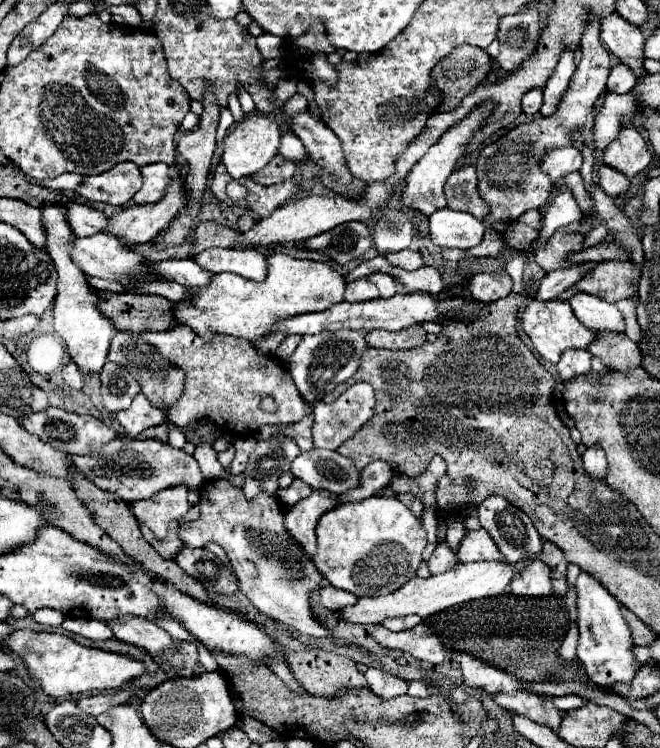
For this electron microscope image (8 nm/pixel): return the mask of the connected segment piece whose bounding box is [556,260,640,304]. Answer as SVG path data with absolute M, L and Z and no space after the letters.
M600 262L594 270L584 274L580 282L576 282L572 288L560 292L556 300L566 302L576 292L586 292L592 296L598 296L610 304L616 304L618 300L626 296L636 296L638 292L638 278L640 268L636 268L632 262Z

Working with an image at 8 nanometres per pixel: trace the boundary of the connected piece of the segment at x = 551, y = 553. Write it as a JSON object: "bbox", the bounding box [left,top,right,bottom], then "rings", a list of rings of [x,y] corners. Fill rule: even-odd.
{"bbox":[538,540,568,596],"rings":[[[544,540],[544,550],[542,554],[538,556],[544,564],[550,566],[552,570],[552,588],[554,588],[554,594],[558,596],[566,596],[566,570],[568,570],[568,562],[562,554],[562,550],[554,544],[554,542],[548,542]]]}

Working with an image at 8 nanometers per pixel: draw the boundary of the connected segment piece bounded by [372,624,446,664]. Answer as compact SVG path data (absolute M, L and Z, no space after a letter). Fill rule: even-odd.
M418 624L404 632L390 632L384 626L378 626L372 632L372 638L384 648L406 652L430 664L440 664L446 656L446 648L434 638L434 634L430 634L430 626L426 624Z

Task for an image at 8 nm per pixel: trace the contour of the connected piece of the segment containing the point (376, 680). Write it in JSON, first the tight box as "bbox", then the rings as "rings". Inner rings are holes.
{"bbox":[366,668,408,698],"rings":[[[368,668],[366,670],[366,682],[368,688],[378,696],[378,698],[396,698],[400,694],[406,694],[408,690],[408,682],[404,682],[402,678],[396,678],[388,672],[382,672],[378,668]]]}

